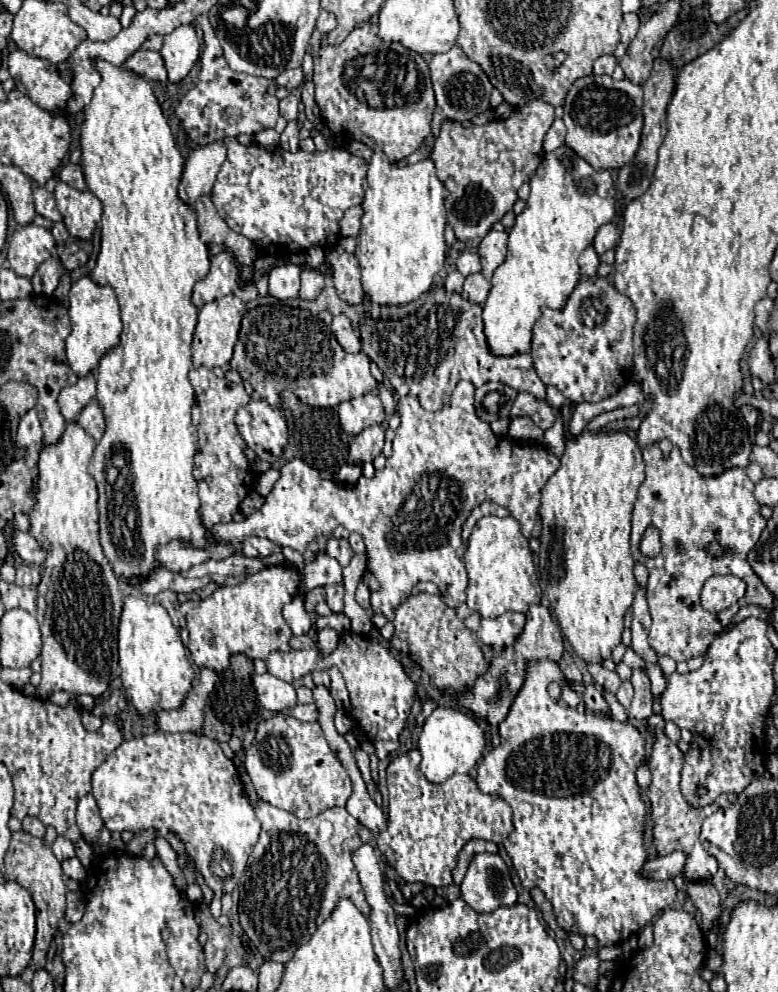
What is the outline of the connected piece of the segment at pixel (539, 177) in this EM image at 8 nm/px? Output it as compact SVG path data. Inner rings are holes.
M566 145L558 147L554 153L542 157L540 167L530 179L530 197L526 209L516 217L516 225L508 237L508 255L506 261L494 271L492 289L484 303L482 319L484 319L484 335L490 353L510 357L516 353L530 353L532 343L532 325L540 319L542 307L562 309L574 291L580 269L578 257L580 253L592 245L596 231L610 223L616 215L616 189L608 171L592 169L582 157L570 151Z

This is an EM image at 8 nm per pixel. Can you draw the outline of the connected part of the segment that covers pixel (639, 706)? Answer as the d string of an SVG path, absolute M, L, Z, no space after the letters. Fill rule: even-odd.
M634 669L632 673L632 685L634 685L634 699L628 707L628 715L634 719L648 719L652 715L652 693L650 693L650 679L644 669Z

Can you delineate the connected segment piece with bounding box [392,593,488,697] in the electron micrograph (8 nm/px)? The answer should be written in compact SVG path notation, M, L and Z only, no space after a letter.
M428 593L408 597L408 601L396 609L392 623L394 635L402 641L406 637L410 659L422 667L422 671L430 677L430 683L440 691L456 697L458 693L472 689L474 681L486 673L488 661L484 659L476 637L468 631L464 621L458 619L456 611L448 607L440 597Z

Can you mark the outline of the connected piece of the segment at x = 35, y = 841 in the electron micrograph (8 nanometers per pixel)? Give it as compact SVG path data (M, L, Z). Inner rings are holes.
M18 831L18 833L12 833L12 841L10 841L10 847L4 857L4 869L6 869L6 879L20 883L24 889L30 891L30 895L34 899L36 943L34 943L30 967L42 969L46 965L46 953L48 953L50 941L54 939L58 921L64 917L64 909L66 909L66 885L64 885L64 877L62 877L62 867L60 867L58 859L54 857L52 849L44 843L44 839L28 835L26 831Z

